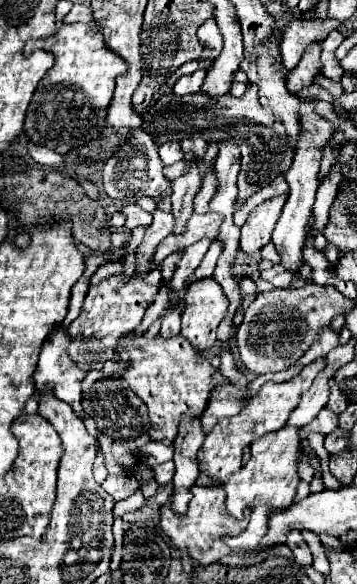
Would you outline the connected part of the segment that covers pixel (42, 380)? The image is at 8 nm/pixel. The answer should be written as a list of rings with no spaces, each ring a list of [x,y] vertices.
[[[63,324],[55,326],[51,340],[43,344],[39,366],[33,380],[39,390],[47,390],[53,386],[53,392],[57,392],[57,398],[69,402],[73,410],[79,416],[83,416],[81,382],[85,378],[85,372],[67,354],[67,348],[71,346],[71,342],[73,338],[69,336],[67,328]]]

